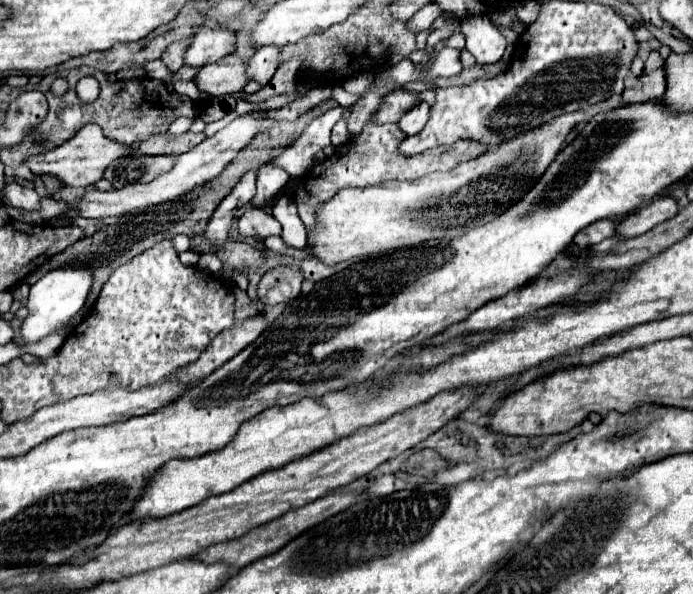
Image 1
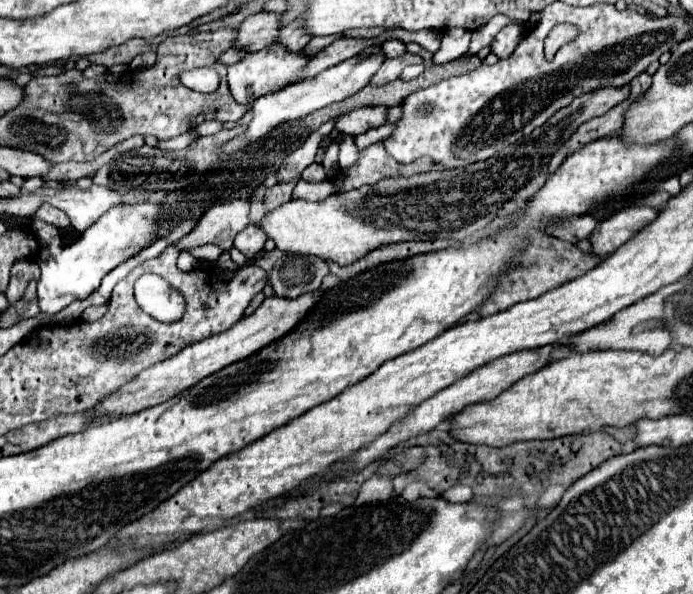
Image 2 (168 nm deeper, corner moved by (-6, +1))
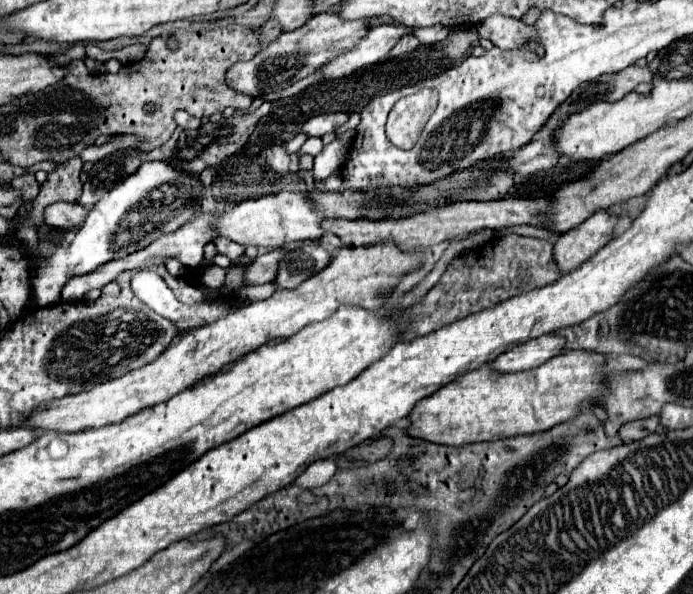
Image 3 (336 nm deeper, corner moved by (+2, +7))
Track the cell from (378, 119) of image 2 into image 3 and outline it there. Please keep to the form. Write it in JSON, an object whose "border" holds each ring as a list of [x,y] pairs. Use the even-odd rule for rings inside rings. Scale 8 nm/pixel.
{"border":[[[332,112],[332,114],[318,114],[306,120],[300,128],[306,136],[324,136],[328,132],[336,132],[348,120],[346,112]]]}

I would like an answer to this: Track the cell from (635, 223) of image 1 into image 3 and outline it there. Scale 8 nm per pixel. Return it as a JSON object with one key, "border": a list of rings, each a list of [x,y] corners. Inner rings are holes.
{"border":[[[598,212],[582,222],[578,228],[562,234],[556,240],[552,252],[560,274],[572,272],[574,268],[590,260],[602,246],[606,246],[612,238],[612,228],[616,222],[616,216],[608,212]]]}

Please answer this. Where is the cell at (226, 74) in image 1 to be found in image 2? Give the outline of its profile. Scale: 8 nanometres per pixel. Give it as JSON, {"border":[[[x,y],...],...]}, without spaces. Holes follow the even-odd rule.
{"border":[[[274,44],[270,48],[262,48],[258,52],[248,52],[240,62],[228,66],[230,92],[238,104],[252,104],[256,98],[260,98],[268,92],[276,92],[276,90],[284,88],[286,84],[294,82],[298,72],[306,64],[306,60],[308,60],[308,56],[304,56],[302,52],[286,54],[286,50],[282,50],[282,46],[278,46],[278,44]]]}

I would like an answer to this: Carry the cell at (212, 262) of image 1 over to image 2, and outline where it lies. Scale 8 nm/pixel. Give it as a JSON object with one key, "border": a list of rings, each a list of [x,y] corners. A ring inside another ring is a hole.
{"border":[[[236,198],[226,204],[214,206],[198,226],[189,234],[175,242],[180,251],[189,251],[205,244],[216,244],[228,252],[234,244],[234,236],[244,230],[250,220],[250,198]]]}

